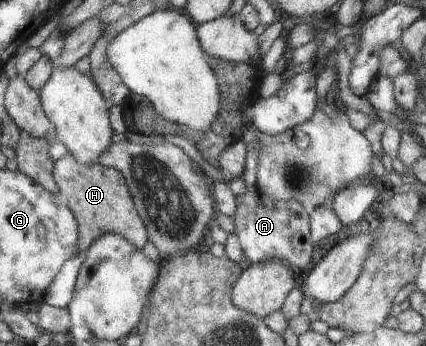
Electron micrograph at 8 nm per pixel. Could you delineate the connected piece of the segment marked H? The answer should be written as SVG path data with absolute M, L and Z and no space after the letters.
M67 151L54 164L54 178L61 195L65 197L64 201L76 215L80 251L87 251L92 241L106 233L124 235L124 239L130 240L137 248L144 247L149 235L120 171L102 165L100 161L81 164Z

